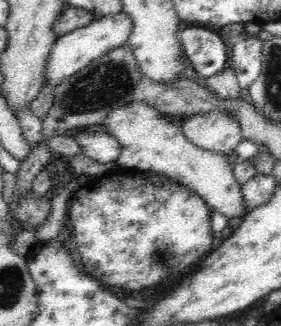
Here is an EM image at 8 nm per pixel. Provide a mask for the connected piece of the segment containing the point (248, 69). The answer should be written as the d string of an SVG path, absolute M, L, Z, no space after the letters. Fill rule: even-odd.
M248 35L247 39L238 41L232 47L232 62L230 68L234 70L237 82L246 92L250 85L258 79L262 67L263 41L258 36Z

